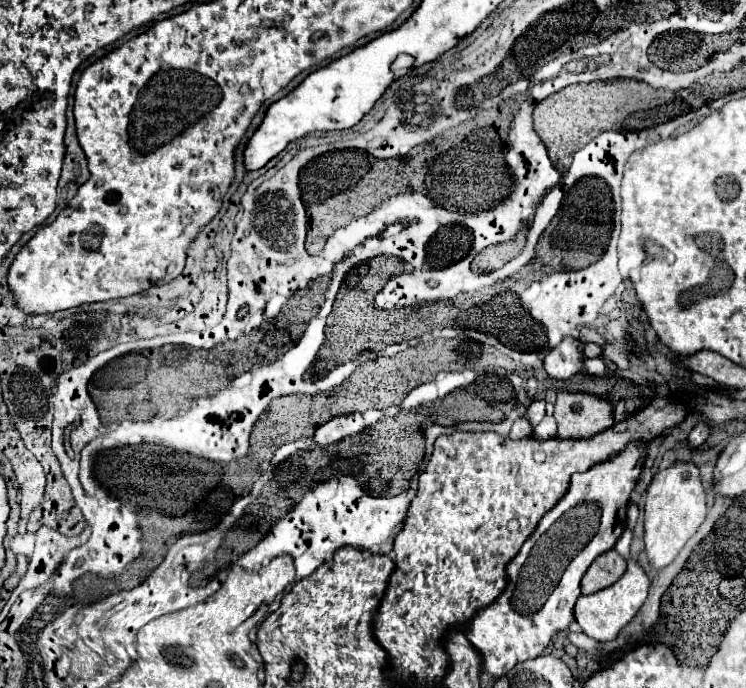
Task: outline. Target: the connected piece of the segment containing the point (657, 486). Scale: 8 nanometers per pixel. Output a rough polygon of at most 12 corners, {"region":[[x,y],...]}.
{"region":[[676,461],[646,491],[644,543],[670,565],[706,517],[694,463]]}

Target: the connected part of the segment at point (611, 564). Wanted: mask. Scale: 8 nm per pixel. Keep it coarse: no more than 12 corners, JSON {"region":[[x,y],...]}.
{"region":[[616,549],[598,555],[582,579],[582,593],[610,587],[624,575]]}

